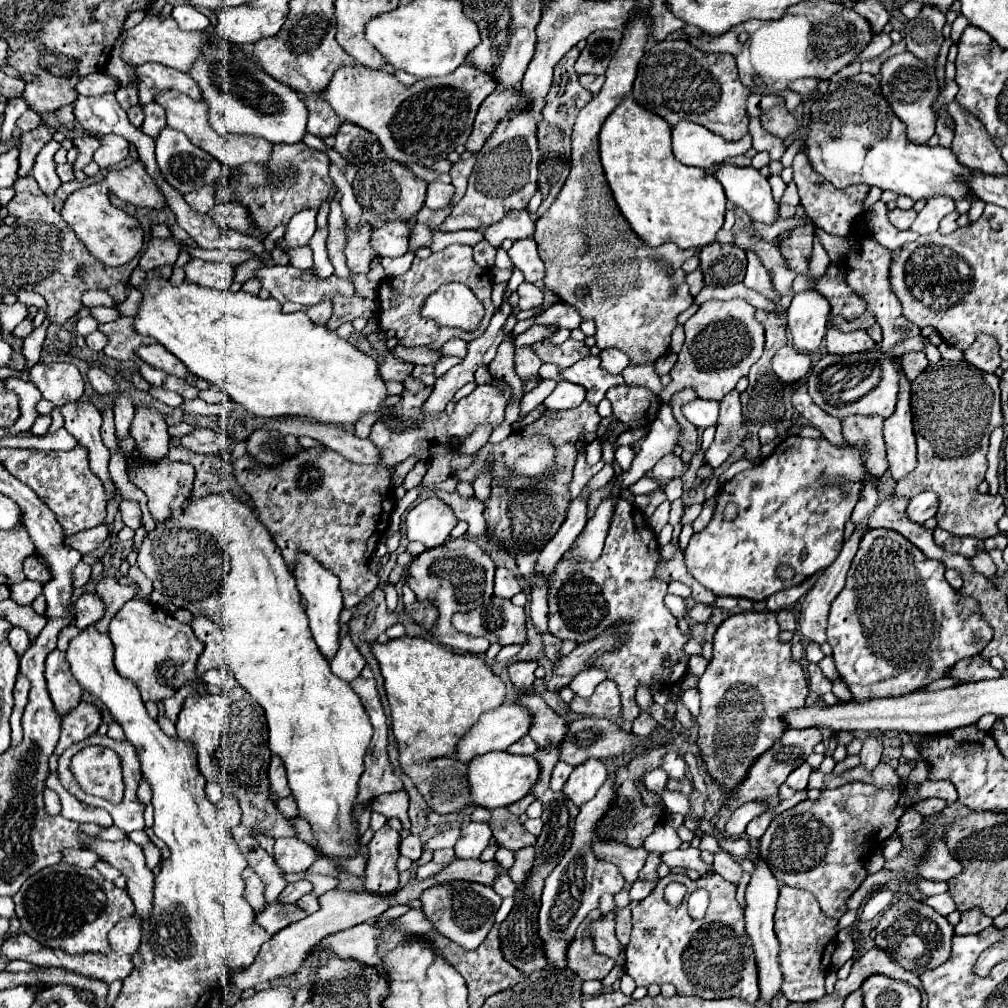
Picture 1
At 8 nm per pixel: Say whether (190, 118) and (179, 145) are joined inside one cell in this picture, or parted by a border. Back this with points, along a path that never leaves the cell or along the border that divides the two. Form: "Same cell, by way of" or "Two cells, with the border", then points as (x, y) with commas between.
Two cells, with the border (166, 125), (173, 130), (182, 132), (195, 146), (202, 148), (211, 156), (219, 159), (224, 166)

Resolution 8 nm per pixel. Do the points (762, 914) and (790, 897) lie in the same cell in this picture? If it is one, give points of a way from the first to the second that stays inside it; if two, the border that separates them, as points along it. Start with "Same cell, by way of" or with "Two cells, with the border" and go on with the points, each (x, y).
Two cells, with the border (780, 885), (774, 915), (774, 931), (779, 939), (778, 961), (782, 974), (781, 991)

